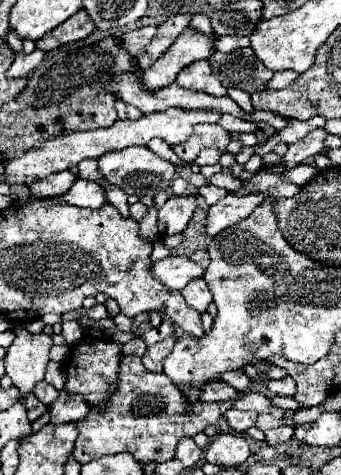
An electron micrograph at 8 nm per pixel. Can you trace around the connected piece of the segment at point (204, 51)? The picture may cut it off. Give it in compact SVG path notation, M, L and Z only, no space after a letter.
M187 27L169 47L161 59L157 59L151 67L141 71L141 87L145 91L157 91L171 85L177 73L197 59L209 59L215 51L213 43L197 29Z

